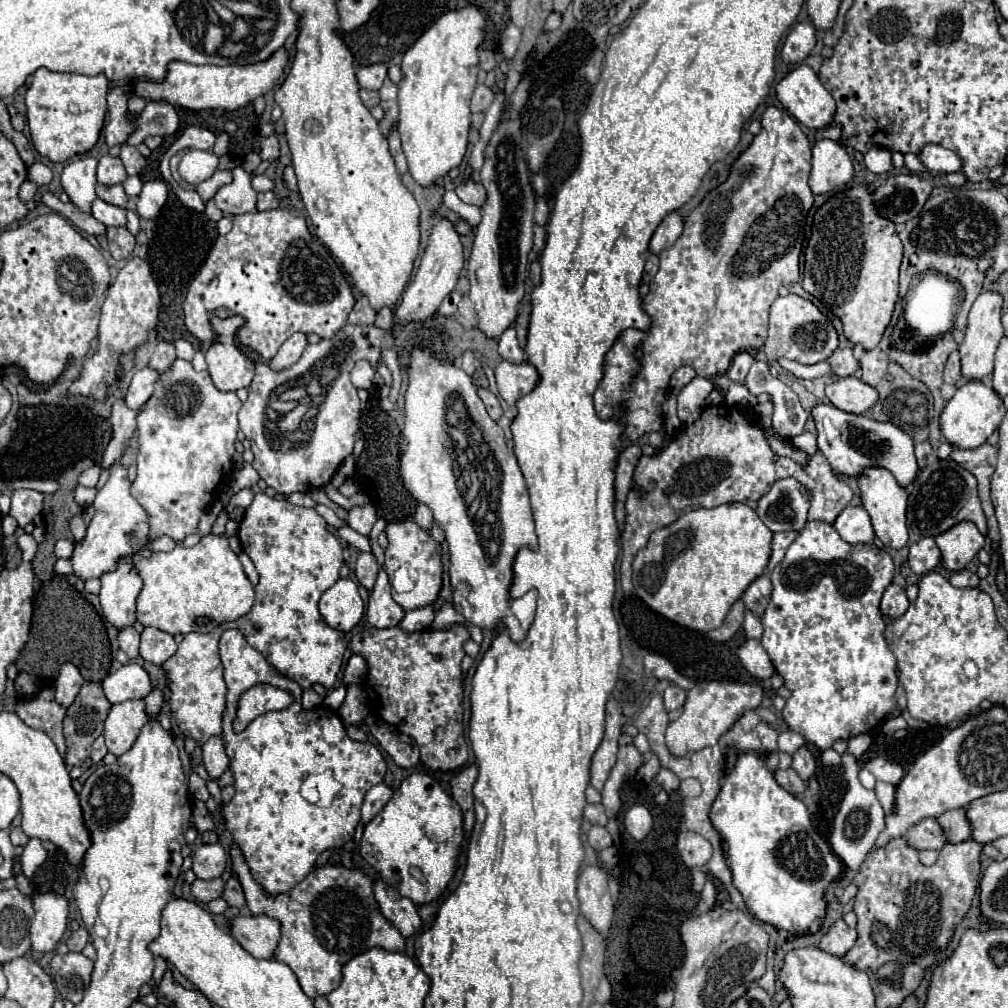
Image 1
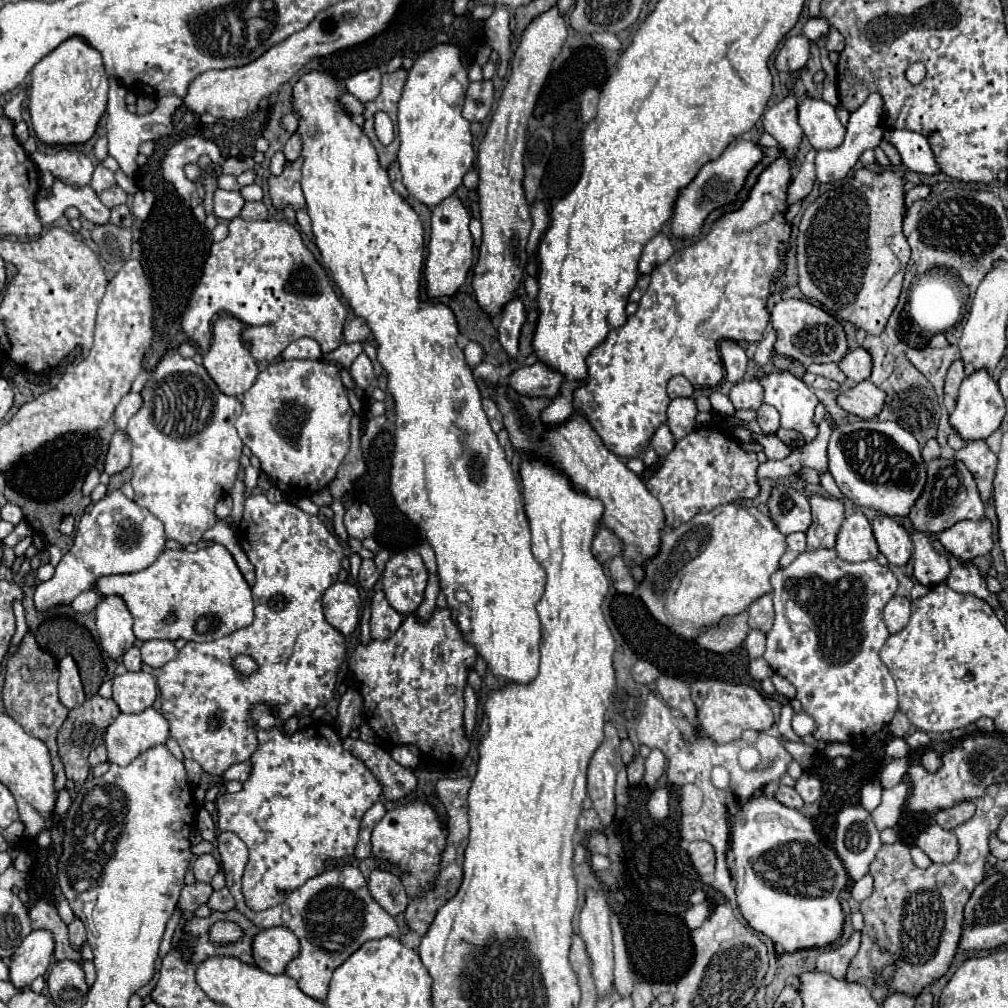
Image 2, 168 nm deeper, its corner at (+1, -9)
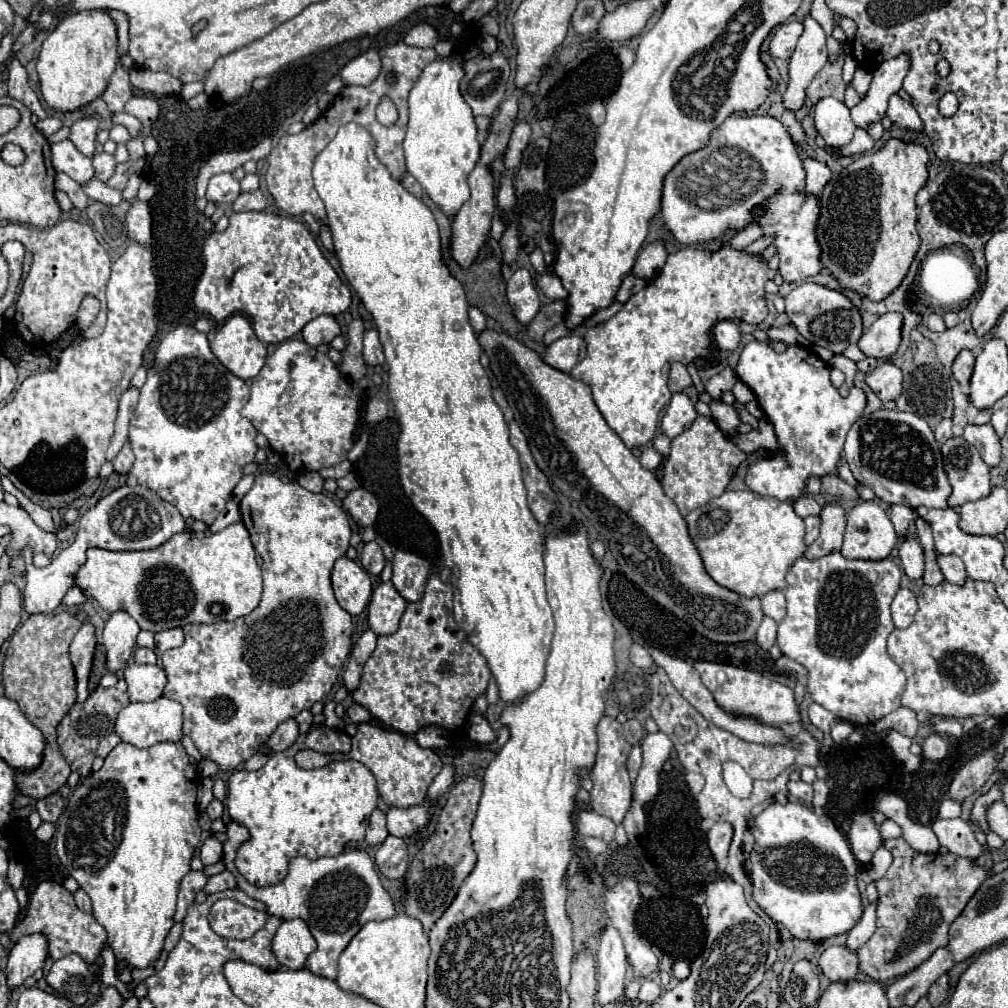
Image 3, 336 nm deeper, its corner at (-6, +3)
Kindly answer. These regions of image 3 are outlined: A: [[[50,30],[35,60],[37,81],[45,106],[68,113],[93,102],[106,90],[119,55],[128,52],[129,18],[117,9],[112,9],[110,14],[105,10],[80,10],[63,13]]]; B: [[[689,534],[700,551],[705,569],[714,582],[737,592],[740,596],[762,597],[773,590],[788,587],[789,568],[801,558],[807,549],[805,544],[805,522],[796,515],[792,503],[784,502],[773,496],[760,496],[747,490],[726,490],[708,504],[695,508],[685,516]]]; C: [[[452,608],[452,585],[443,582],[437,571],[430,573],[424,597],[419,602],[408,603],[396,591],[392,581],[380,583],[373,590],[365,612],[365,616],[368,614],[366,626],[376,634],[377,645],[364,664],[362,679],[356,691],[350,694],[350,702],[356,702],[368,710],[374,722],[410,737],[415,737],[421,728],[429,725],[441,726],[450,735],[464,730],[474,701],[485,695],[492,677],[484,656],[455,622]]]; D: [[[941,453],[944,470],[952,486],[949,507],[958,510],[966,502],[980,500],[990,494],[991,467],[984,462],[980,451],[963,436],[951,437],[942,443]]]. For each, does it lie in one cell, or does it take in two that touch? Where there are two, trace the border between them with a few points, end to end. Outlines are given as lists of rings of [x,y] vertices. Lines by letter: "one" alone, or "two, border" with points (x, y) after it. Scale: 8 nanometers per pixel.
A: two, border (110, 14), (116, 27), (119, 54)
B: one
C: two, border (408, 603), (401, 615), (397, 629), (391, 634), (379, 635), (377, 637)
D: one

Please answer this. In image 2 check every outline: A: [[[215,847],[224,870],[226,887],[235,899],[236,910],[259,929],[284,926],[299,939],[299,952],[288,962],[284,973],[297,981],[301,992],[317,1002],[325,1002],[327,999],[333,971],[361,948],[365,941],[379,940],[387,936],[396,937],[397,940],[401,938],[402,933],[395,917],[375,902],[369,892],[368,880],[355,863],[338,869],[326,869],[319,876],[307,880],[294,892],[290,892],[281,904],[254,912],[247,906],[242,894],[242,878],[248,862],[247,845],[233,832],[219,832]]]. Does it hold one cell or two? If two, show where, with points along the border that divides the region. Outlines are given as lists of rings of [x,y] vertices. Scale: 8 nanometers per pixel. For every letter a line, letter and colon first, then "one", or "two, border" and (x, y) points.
A: one

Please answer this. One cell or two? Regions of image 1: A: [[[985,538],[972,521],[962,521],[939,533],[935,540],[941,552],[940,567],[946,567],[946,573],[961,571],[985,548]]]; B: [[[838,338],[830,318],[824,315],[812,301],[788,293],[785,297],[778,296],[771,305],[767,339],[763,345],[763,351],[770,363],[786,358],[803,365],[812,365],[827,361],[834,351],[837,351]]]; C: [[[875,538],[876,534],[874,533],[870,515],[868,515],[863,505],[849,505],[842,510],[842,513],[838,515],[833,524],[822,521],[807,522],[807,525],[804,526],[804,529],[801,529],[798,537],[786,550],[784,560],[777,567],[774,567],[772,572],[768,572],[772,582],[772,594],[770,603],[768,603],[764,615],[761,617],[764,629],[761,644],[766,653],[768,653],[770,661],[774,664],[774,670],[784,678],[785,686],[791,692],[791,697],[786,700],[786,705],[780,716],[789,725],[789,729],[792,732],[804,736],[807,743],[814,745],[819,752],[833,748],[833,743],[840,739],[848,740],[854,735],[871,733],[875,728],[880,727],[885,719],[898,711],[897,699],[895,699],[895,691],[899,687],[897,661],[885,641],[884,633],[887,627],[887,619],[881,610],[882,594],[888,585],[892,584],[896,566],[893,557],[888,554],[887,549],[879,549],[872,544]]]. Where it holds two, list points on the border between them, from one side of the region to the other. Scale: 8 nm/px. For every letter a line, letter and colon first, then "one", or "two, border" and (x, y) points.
A: one
B: one
C: two, border (833, 524), (833, 528), (843, 540), (851, 544), (860, 542), (871, 544)

